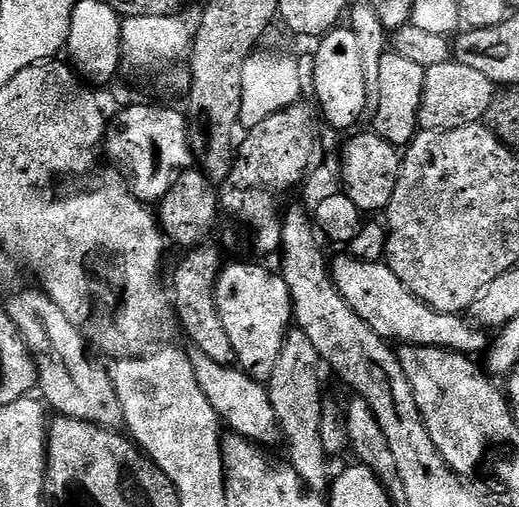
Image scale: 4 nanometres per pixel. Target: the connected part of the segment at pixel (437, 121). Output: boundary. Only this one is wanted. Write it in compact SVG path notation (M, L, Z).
M454 60L445 64L436 64L434 68L429 68L426 72L425 88L421 92L419 108L419 130L448 130L449 128L465 128L474 122L482 123L485 111L489 109L489 104L493 104L493 96L497 93L497 87L489 80L489 76Z

